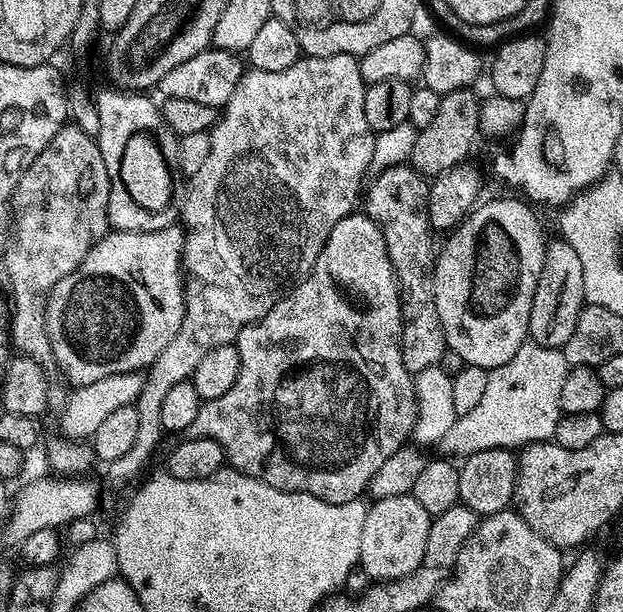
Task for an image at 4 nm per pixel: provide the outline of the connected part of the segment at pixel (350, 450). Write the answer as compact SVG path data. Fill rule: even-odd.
M364 214L344 216L335 226L335 230L331 230L331 238L327 238L319 258L315 258L315 266L309 275L285 295L263 319L255 324L248 324L243 331L238 332L235 343L241 359L239 378L235 378L235 386L231 386L231 390L227 390L223 398L202 403L199 414L195 414L192 431L198 436L210 436L215 442L219 442L225 452L228 467L261 480L267 486L275 486L275 490L306 492L332 504L342 504L364 497L379 466L383 466L383 462L387 462L387 458L391 458L395 450L406 447L417 421L413 376L407 366L403 366L401 353L401 290L397 276L393 273L381 227Z

